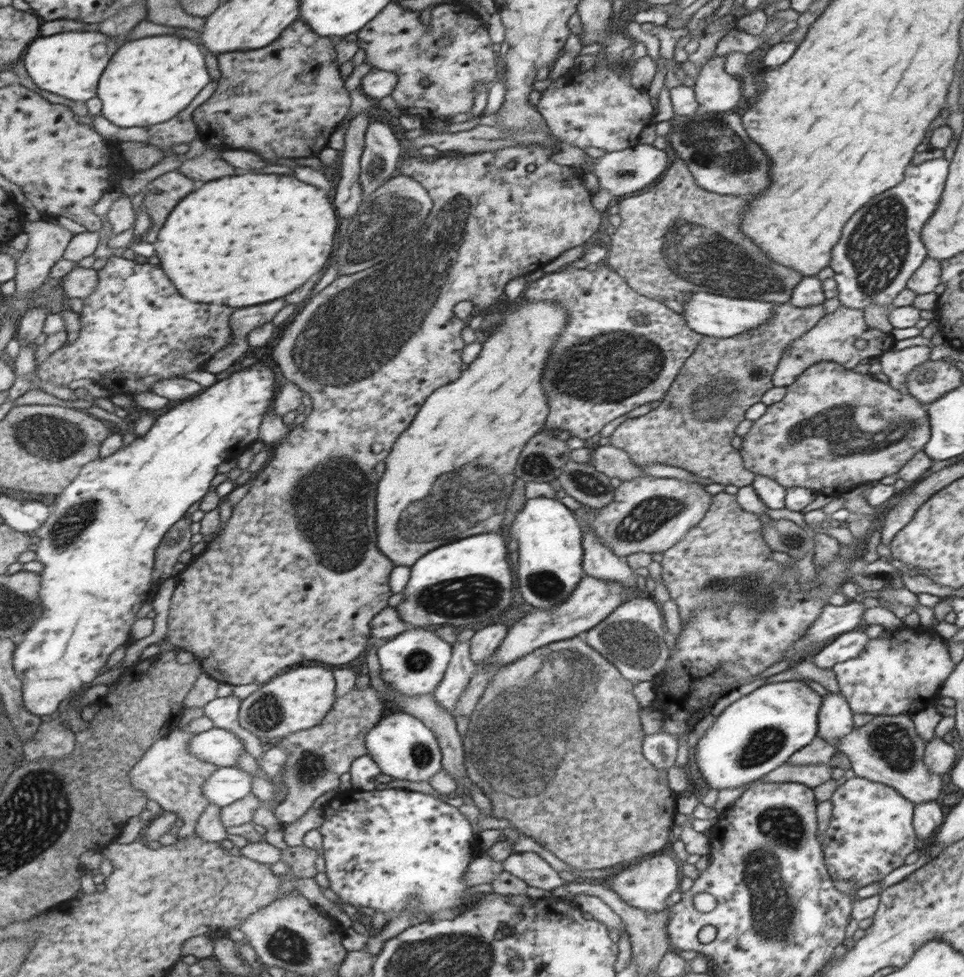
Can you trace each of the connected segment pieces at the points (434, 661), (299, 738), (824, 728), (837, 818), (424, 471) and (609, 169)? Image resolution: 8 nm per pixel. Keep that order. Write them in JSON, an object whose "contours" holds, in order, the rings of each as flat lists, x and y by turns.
{"contours":[[[415,628,415,630,400,631,389,639,379,641,376,651,381,667,381,680,401,694,419,696,432,692,440,683,449,665,451,646,433,632]],[[368,685,365,688,359,689,355,687,351,692,348,692,344,697,337,698,336,704,331,713,325,717,324,722,314,726,312,729,301,730,290,734,280,740,279,745,287,749,289,758,285,767,281,771,279,778,284,785,288,787,285,800,275,808,276,817,286,825,297,822,307,813,313,802,327,792,335,792,340,795,343,792,341,784,341,774,350,772,351,765,356,758,366,754,366,746,364,738,367,736,369,729,374,727,376,722,379,722,383,716,383,706,381,705,382,696,373,687]],[[828,692,823,698,819,714,819,732,816,736,835,744,852,731,852,711,847,699,839,692]],[[867,778,842,779,829,798,832,810,827,829,821,835,824,862,829,874,837,880,853,880,857,889,872,882,879,882,885,874,901,866,907,854,915,851,915,833,912,827,913,803,893,787]],[[525,301,521,304,510,304,503,313,501,324,496,329,488,331,488,335,481,335,480,342,483,342,481,352,469,364,467,372,463,372,461,378,457,378,457,382,437,388,433,392,433,398,429,398,429,402,425,402,425,406,420,406,421,414,417,414,417,418,413,417,413,426,408,426,409,430,405,429,405,434,400,434,401,438,396,438,391,452,385,457,385,469,381,480,377,483,377,547,379,547,380,554,385,554,385,558,397,563,397,566,411,567,421,556,428,554,431,550,436,550,437,547,457,542,457,538,469,538,471,534,485,534,485,530,505,530,503,518,505,518,505,508,507,508,509,496,513,492,513,483,517,480,517,476,515,476,517,457,525,446,525,442,531,436,535,436,535,432,541,430,543,422,547,420,547,398,541,390,543,364,545,364,549,350,553,348,557,336,567,325,569,315,564,306,551,301]],[[639,144,629,149,606,152,599,158,592,158,591,162,583,163,591,165,590,172,597,178,599,188,606,190,612,197,631,194,649,186,652,182,655,183,661,172,668,167,663,149]]]}

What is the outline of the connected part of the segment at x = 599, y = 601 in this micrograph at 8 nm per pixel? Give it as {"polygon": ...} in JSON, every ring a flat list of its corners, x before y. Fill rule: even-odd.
{"polygon":[[585,575,585,578,581,578,579,585,573,590,573,593,569,594,565,602,547,610,535,608,519,618,509,627,500,645,491,653,491,657,483,659,476,668,483,668,487,664,495,664,497,668,508,666,517,658,522,658,525,654,531,653,532,650,557,641,567,641,587,632,589,628,599,625,608,614,617,609,617,606,627,601,625,592,627,592,627,588,621,586,621,584]]}

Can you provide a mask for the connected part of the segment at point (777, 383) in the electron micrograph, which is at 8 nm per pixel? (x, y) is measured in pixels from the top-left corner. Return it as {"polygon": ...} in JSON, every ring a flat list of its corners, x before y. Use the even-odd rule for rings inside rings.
{"polygon":[[838,306,833,313,824,315,807,332,804,332,796,341,789,345,789,354,781,359,781,366,776,366,777,374,773,374,774,387,786,387,792,384,805,369,821,361,838,362,846,369,852,369,863,358,880,356,881,352,889,352,893,346,893,338,889,333,871,329,862,318,862,310,855,310,847,306],[857,342,865,342,857,346]]}

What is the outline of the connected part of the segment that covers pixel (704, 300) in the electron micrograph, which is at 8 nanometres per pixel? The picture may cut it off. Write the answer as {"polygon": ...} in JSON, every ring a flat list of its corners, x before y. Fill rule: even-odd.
{"polygon":[[708,291,693,292,681,304,684,308,681,318,687,326,697,331,697,334,715,338,735,337,736,334,747,333,761,327,771,318,775,305,745,298,729,298,726,295,717,294,717,292,711,294]]}

